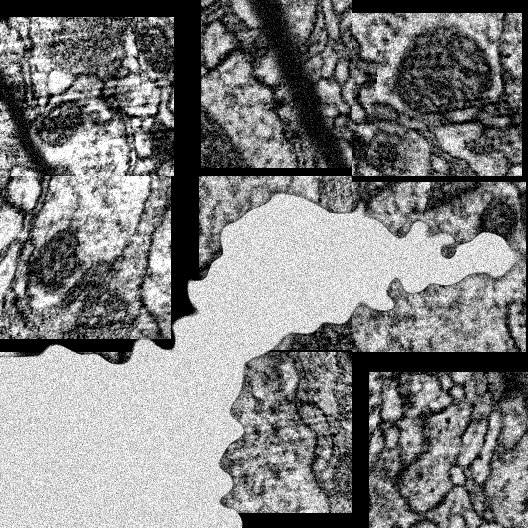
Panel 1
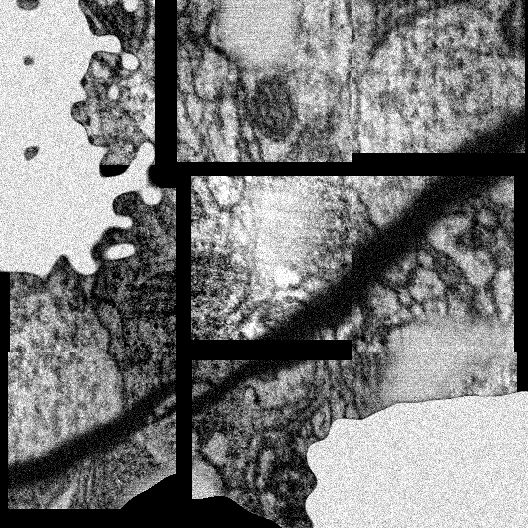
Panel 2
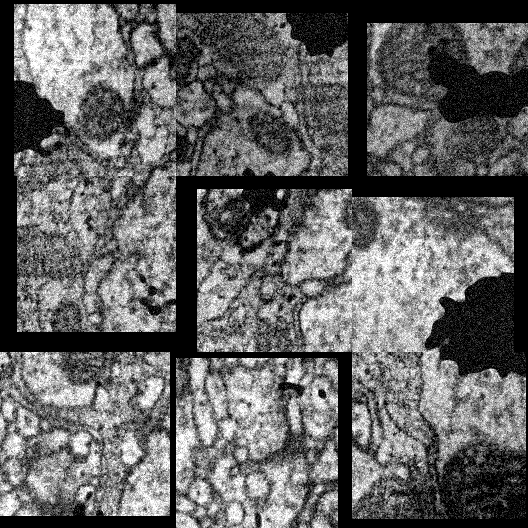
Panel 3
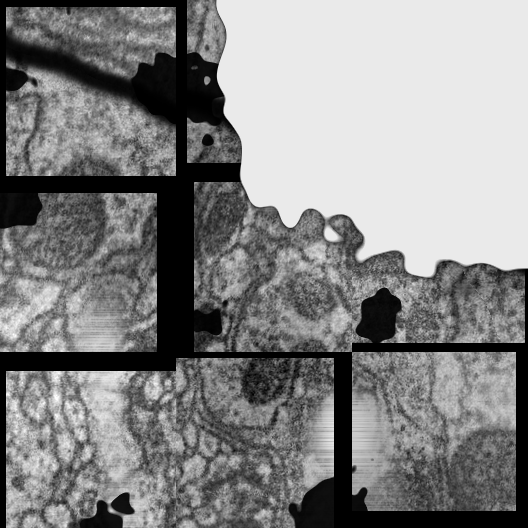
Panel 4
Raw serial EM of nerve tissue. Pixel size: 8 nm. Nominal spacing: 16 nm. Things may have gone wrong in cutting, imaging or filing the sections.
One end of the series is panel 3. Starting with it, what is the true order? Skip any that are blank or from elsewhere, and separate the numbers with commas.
3, 4, 2, 1

